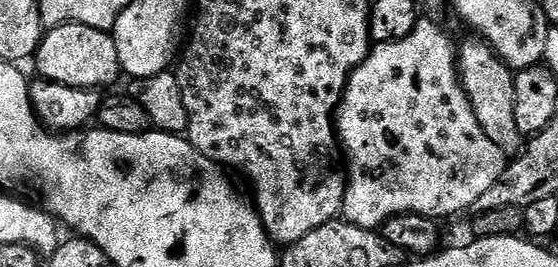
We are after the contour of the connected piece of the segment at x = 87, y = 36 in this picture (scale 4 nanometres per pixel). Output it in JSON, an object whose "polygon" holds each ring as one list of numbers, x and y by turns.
{"polygon":[[68,23,48,28,35,52,33,64,39,68,38,76,42,80,61,83,65,87,103,91,106,85,113,84,121,77,114,36,106,29,94,29,88,25]]}

